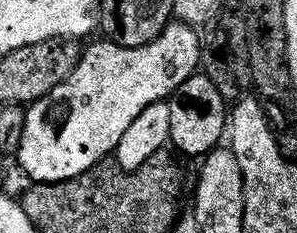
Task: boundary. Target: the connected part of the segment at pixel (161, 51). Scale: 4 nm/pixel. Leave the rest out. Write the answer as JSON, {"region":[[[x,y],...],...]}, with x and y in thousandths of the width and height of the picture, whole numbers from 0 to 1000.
{"region":[[[582,94],[545,150],[475,206],[418,206],[407,189],[293,193],[249,318],[209,352],[145,429],[121,433],[84,476],[88,541],[74,558],[74,627],[61,657],[67,721],[108,790],[192,790],[290,747],[320,704],[343,700],[387,657],[424,558],[465,511],[492,455],[556,442],[593,399],[599,369],[663,322],[680,240],[680,155],[643,103]]]}

